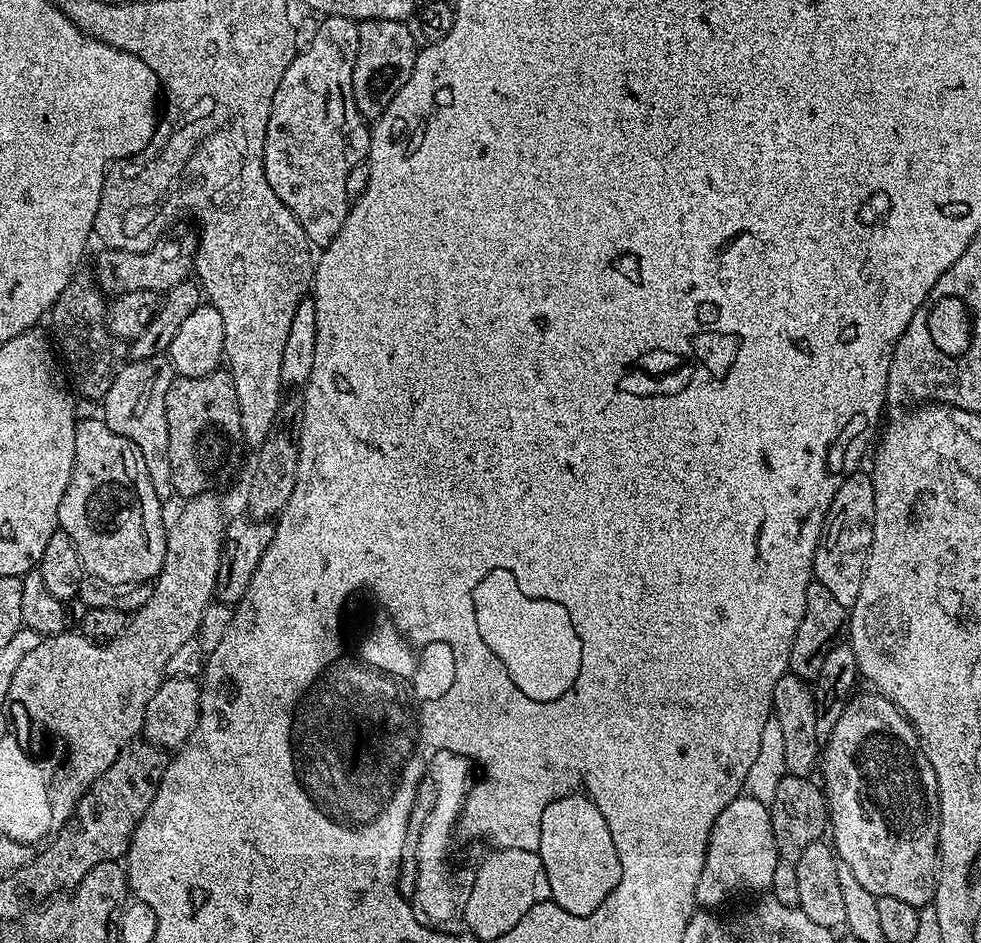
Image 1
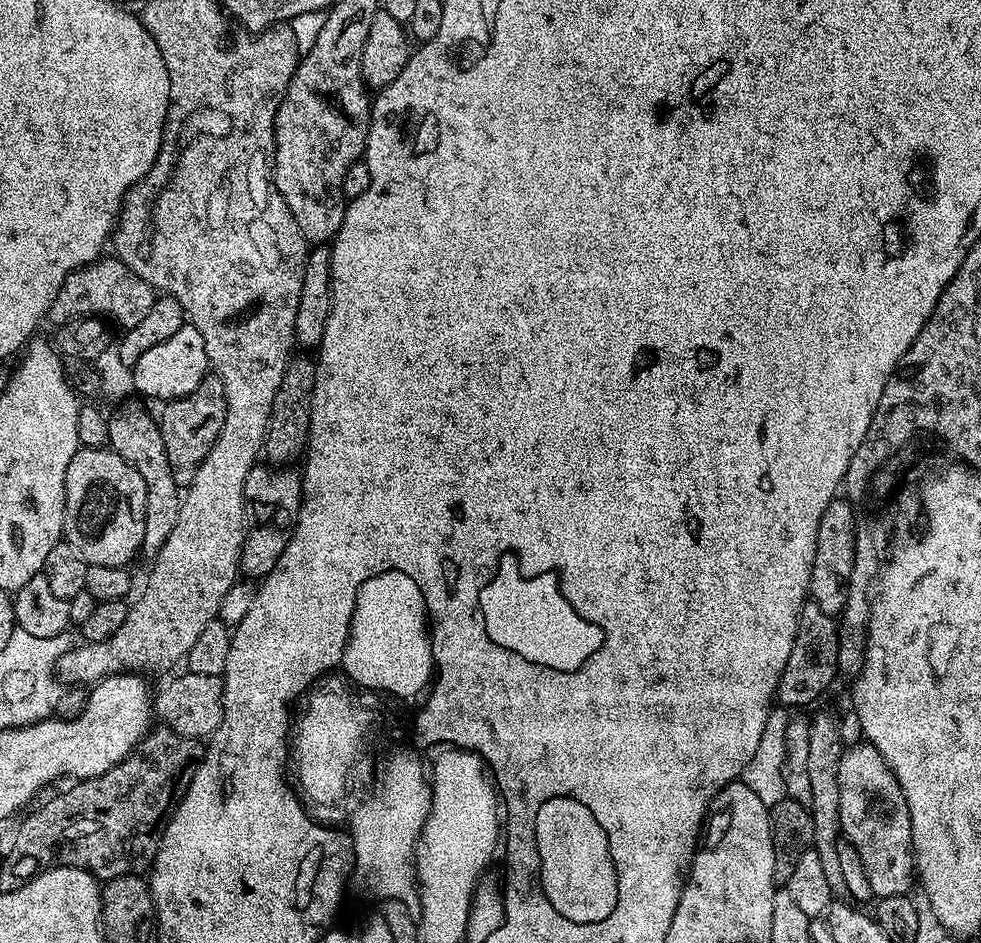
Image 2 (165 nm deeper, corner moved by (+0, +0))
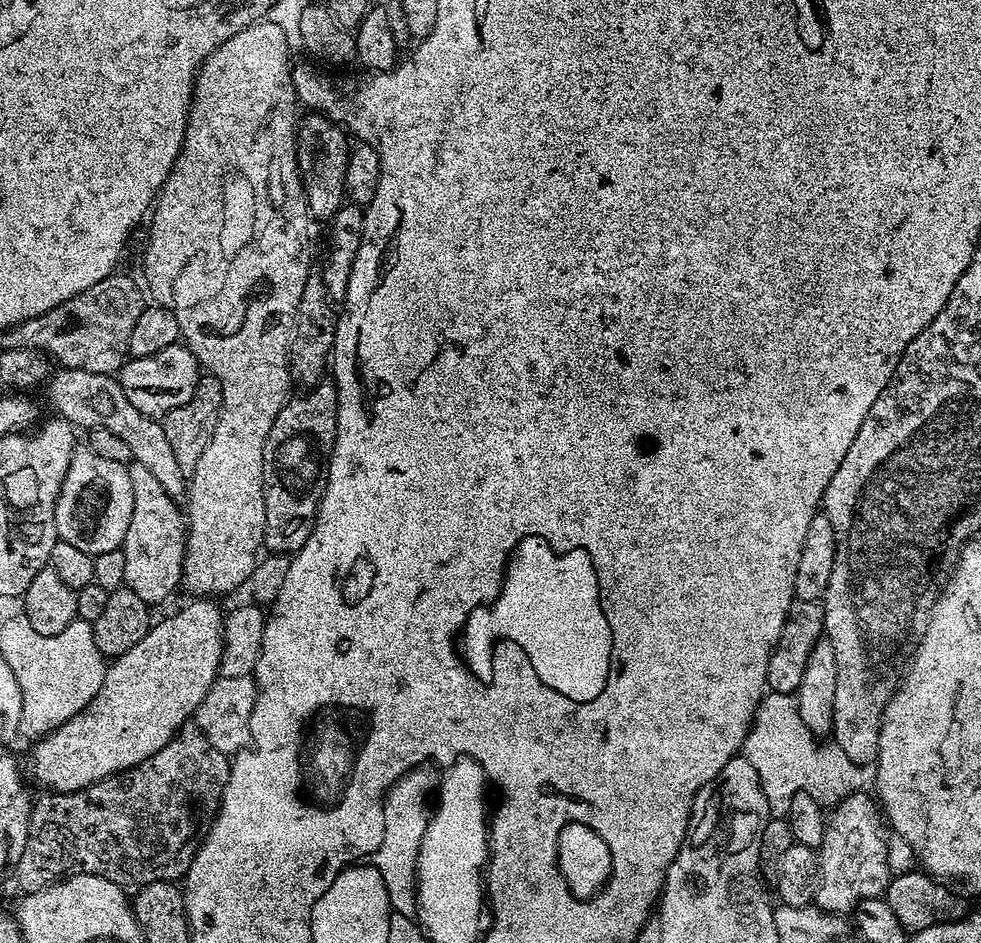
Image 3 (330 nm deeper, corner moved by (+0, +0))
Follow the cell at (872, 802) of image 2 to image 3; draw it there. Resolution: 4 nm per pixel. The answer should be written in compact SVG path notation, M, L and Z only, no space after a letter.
M867 791L845 795L845 800L827 817L826 834L818 849L820 885L816 887L814 901L815 907L823 912L848 914L864 900L887 893L890 836L879 803L868 795Z

